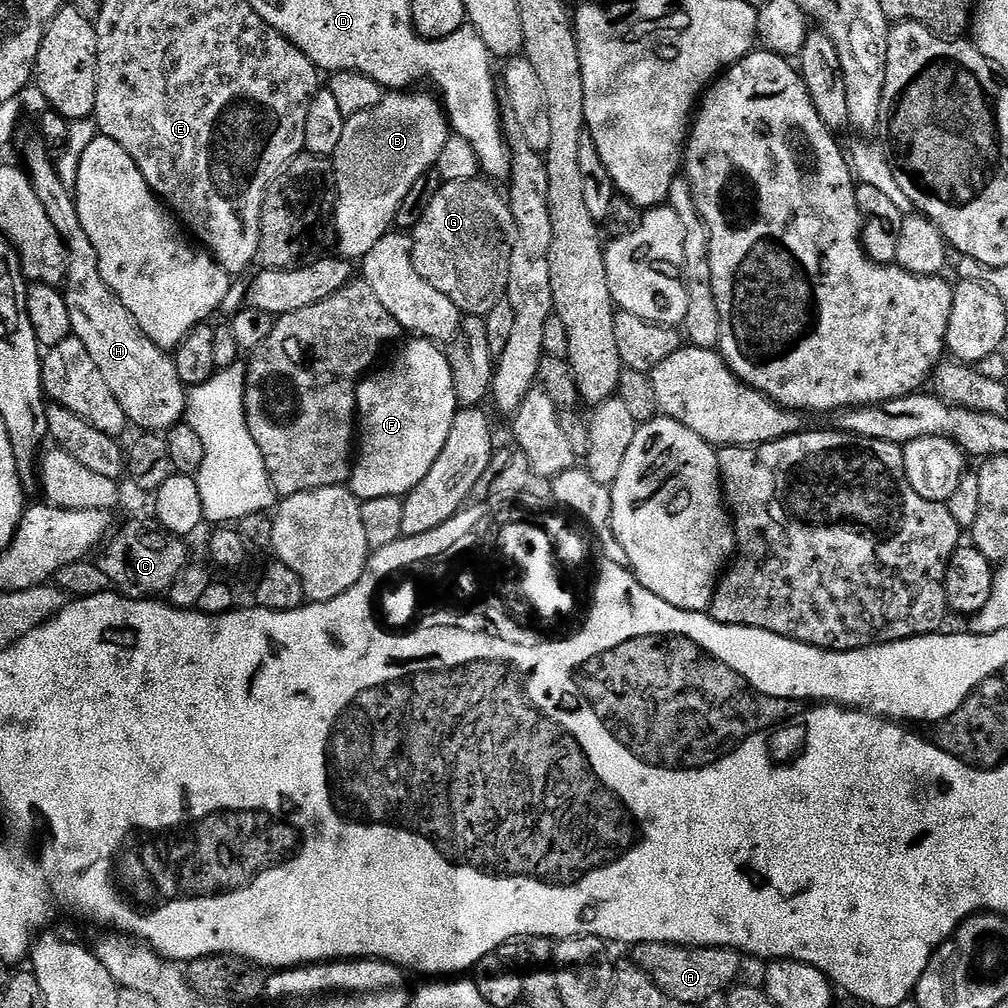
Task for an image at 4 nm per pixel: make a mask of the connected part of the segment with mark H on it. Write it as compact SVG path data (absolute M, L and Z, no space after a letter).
M36 142L36 145L29 150L26 173L32 181L42 206L46 206L46 214L50 214L50 222L54 222L58 234L64 239L64 245L68 248L68 273L64 279L62 291L66 310L70 310L72 335L78 337L82 346L86 346L90 358L94 358L94 366L98 366L98 370L102 370L102 378L106 378L106 386L110 386L114 398L118 398L118 406L122 406L129 421L133 425L137 424L140 430L148 434L167 433L168 429L185 419L188 407L188 392L186 385L178 378L175 359L165 349L159 348L140 329L134 314L130 314L130 310L126 310L126 306L122 306L119 298L112 293L110 286L106 286L100 273L98 254L94 250L90 238L86 238L86 230L82 230L82 222L78 218L73 193L66 186L62 186L62 178L56 172L53 157L48 155L43 143Z

